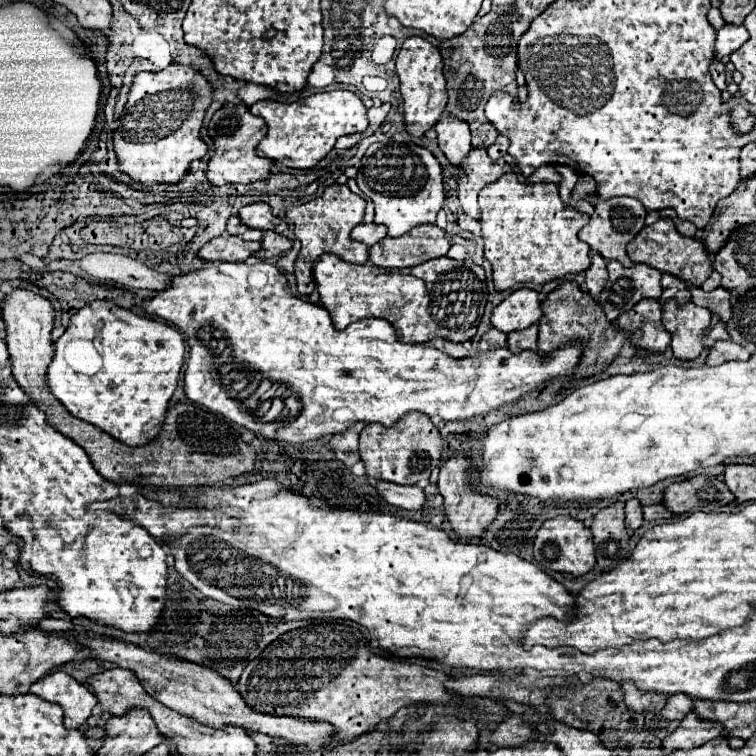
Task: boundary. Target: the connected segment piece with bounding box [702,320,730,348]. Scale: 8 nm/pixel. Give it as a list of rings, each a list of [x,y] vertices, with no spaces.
[[[714,320],[712,326],[708,328],[708,332],[704,334],[702,344],[704,344],[706,348],[710,348],[716,340],[728,340],[728,338],[730,338],[730,336],[728,336],[728,332],[726,332],[726,326],[722,326],[718,320]]]

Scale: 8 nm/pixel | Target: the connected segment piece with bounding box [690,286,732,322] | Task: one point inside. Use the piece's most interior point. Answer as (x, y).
(718, 301)

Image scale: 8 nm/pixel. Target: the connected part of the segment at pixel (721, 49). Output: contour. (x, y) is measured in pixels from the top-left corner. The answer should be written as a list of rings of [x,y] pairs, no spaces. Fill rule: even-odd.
[[[726,24],[724,28],[718,30],[718,38],[716,38],[716,46],[714,46],[714,56],[716,58],[730,56],[744,42],[748,42],[748,38],[750,36],[748,36],[748,30],[744,26],[730,26],[730,24]]]

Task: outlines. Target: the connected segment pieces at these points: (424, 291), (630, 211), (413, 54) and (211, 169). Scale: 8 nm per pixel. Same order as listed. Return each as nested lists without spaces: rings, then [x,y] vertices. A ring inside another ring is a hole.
[[[324,254],[314,266],[314,278],[316,278],[316,290],[320,294],[320,302],[328,310],[336,330],[344,330],[348,324],[358,322],[362,318],[384,318],[394,326],[398,338],[406,344],[424,344],[432,338],[444,338],[450,342],[472,340],[482,320],[486,298],[488,298],[486,276],[482,266],[476,266],[472,260],[450,260],[446,256],[434,258],[434,262],[424,262],[414,268],[406,268],[404,274],[404,272],[378,268],[372,264],[362,264],[362,266],[348,264],[334,254]]]
[[[624,196],[624,198],[610,198],[606,202],[596,198],[594,214],[590,216],[590,222],[580,230],[578,236],[592,250],[596,250],[604,260],[618,260],[622,266],[630,268],[634,262],[626,254],[626,244],[644,228],[644,216],[646,216],[646,210],[644,210],[642,202],[638,202],[634,198]]]
[[[412,36],[404,42],[402,50],[398,52],[396,72],[400,76],[400,94],[404,100],[406,132],[410,136],[420,138],[426,134],[426,130],[436,126],[436,122],[442,118],[442,112],[448,102],[446,80],[442,74],[442,56],[440,56],[438,48],[434,48],[426,38]]]
[[[226,102],[218,112],[214,112],[212,120],[208,122],[208,134],[214,140],[214,154],[208,160],[206,178],[214,186],[250,184],[250,182],[270,176],[272,162],[256,156],[256,146],[266,136],[266,124],[260,116],[250,114],[248,106]]]

